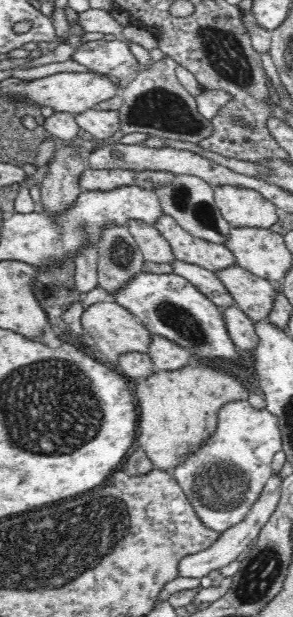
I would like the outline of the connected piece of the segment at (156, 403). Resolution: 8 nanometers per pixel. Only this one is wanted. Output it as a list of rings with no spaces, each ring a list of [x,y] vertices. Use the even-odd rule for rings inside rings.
[[[194,358],[192,363],[182,366],[181,368],[177,368],[175,370],[159,370],[157,373],[148,375],[146,379],[143,379],[143,381],[139,381],[139,383],[137,383],[137,387],[135,387],[134,395],[137,397],[139,411],[141,411],[141,419],[139,419],[137,426],[135,443],[138,445],[139,449],[143,449],[143,451],[149,456],[149,459],[153,462],[155,469],[171,472],[175,465],[183,463],[185,455],[189,455],[189,453],[193,453],[195,449],[199,449],[199,445],[203,445],[203,441],[215,432],[215,429],[217,428],[217,413],[220,411],[219,409],[221,405],[225,405],[227,401],[247,400],[249,398],[250,393],[248,392],[246,385],[244,385],[239,378],[233,376],[231,371],[227,371],[227,369],[223,369],[223,367],[215,367],[215,365],[203,365],[202,362],[202,359]]]

